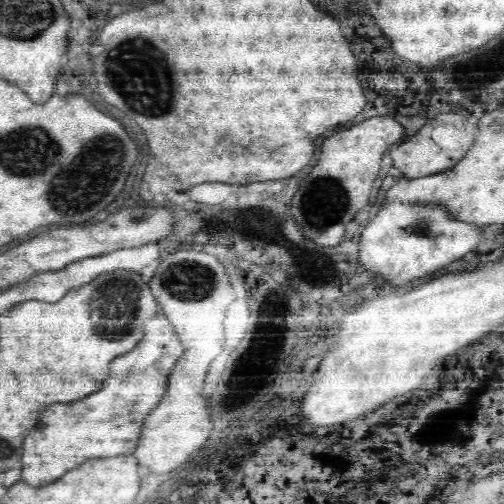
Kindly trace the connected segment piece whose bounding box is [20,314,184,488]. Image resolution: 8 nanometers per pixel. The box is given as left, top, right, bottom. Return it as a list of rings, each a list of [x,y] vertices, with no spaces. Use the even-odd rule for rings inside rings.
[[[156,314],[154,318],[148,320],[148,326],[144,326],[144,338],[138,342],[132,354],[122,354],[114,360],[112,364],[112,382],[100,390],[100,394],[92,394],[92,398],[84,398],[84,402],[72,402],[68,406],[64,404],[52,404],[42,412],[40,422],[34,426],[34,436],[38,440],[32,440],[32,430],[28,432],[24,444],[22,444],[22,456],[20,464],[22,470],[20,480],[26,482],[28,486],[46,486],[60,476],[64,476],[68,470],[80,466],[88,458],[98,458],[98,456],[112,456],[120,452],[134,453],[137,447],[140,434],[140,424],[144,414],[156,404],[156,398],[164,392],[164,378],[168,378],[168,370],[172,368],[172,362],[184,352],[184,342],[176,334],[176,326],[170,322],[166,314]]]

